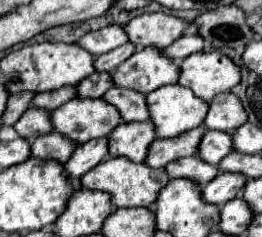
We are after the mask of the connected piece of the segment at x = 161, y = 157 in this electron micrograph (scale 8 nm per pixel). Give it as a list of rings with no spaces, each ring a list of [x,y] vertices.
[[[201,125],[171,139],[157,139],[151,145],[151,151],[145,163],[149,163],[151,167],[165,167],[169,161],[197,155],[203,135],[205,135],[205,127]]]

